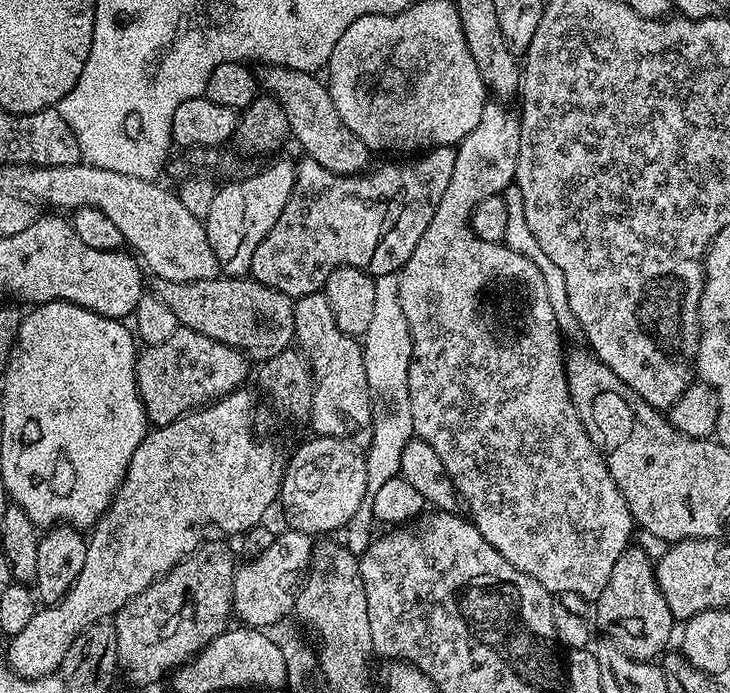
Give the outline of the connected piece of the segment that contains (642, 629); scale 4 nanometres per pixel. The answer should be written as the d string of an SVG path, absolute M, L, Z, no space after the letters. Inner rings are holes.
M629 546L622 554L618 554L618 562L614 562L614 570L610 570L610 578L606 578L606 590L602 590L602 594L594 601L594 624L599 631L600 628L604 631L601 633L607 639L635 660L652 662L665 651L663 648L667 646L668 639L672 636L674 621L670 614L670 606L666 606L666 598L662 598L662 590L656 581L654 560L640 547Z

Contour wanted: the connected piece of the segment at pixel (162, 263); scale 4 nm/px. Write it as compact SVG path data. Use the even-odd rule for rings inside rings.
M83 162L45 168L20 166L13 172L16 173L11 187L41 205L53 204L56 210L102 210L102 214L107 214L118 225L125 245L139 257L149 273L152 271L153 277L161 276L170 282L216 279L218 265L214 250L210 250L203 219L190 214L190 210L182 206L179 195L173 189L171 192L163 188L160 182L118 174L118 170L102 170Z

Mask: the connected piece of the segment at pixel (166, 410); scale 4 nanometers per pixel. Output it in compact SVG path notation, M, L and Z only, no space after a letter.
M176 328L174 334L170 334L170 338L166 338L166 342L158 342L158 346L147 346L137 355L136 358L136 389L140 395L140 400L144 404L144 413L148 416L149 425L161 428L170 422L174 422L180 416L185 416L187 412L195 412L196 409L204 407L206 404L213 404L216 400L220 400L223 396L229 396L235 392L237 388L245 383L244 379L249 379L250 361L244 353L239 352L237 348L226 346L222 342L214 342L214 338L206 338L206 334L198 334L189 328Z

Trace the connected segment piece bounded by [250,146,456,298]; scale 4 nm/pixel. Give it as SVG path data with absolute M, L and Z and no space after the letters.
M452 146L447 148L429 148L415 158L404 158L401 160L404 160L401 164L380 164L376 169L373 167L363 174L343 176L342 174L334 174L330 170L326 170L326 166L318 166L318 162L314 162L314 158L309 156L304 156L300 160L297 159L295 161L296 181L294 182L294 190L290 190L290 202L286 202L282 214L278 214L278 222L274 222L270 234L266 234L266 238L262 238L258 250L254 250L250 273L251 279L295 298L305 296L311 292L321 291L326 278L330 278L330 274L336 268L357 268L368 273L373 278L385 276L391 272L399 273L400 269L404 267L405 262L410 258L414 246L418 246L418 238L422 238L422 234L426 234L426 226L430 226L430 218L434 218L434 210L438 210L438 202L442 202L442 194L446 194L446 186L450 186L450 174L454 174L456 148Z

